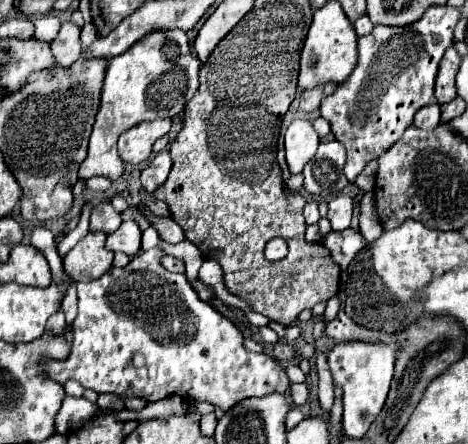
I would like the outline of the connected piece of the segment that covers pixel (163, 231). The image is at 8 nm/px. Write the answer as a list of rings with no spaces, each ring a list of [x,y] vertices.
[[[139,204],[137,208],[139,208],[139,212],[145,216],[145,220],[147,220],[147,222],[159,232],[161,240],[165,240],[165,242],[169,242],[169,244],[177,244],[177,242],[185,240],[183,230],[181,230],[171,218],[165,218],[165,216],[157,216],[157,214],[153,214],[145,204]]]

